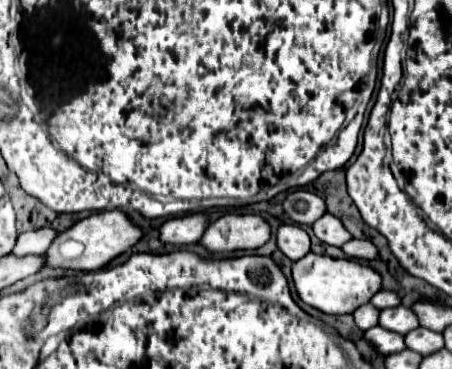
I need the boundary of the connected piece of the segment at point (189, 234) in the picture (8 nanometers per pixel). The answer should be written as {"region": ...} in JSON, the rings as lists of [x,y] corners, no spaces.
{"region":[[[192,213],[184,217],[174,217],[162,223],[160,241],[170,245],[190,245],[202,237],[202,229],[206,229],[208,219],[204,213]]]}

